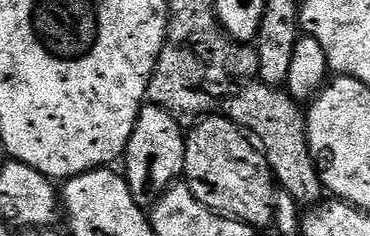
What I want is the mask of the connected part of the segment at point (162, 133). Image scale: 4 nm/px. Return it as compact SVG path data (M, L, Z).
M142 105L123 158L123 176L138 205L152 206L153 202L158 201L165 194L165 190L184 174L187 133L184 128L181 130L181 125L178 118L163 111L158 105Z

